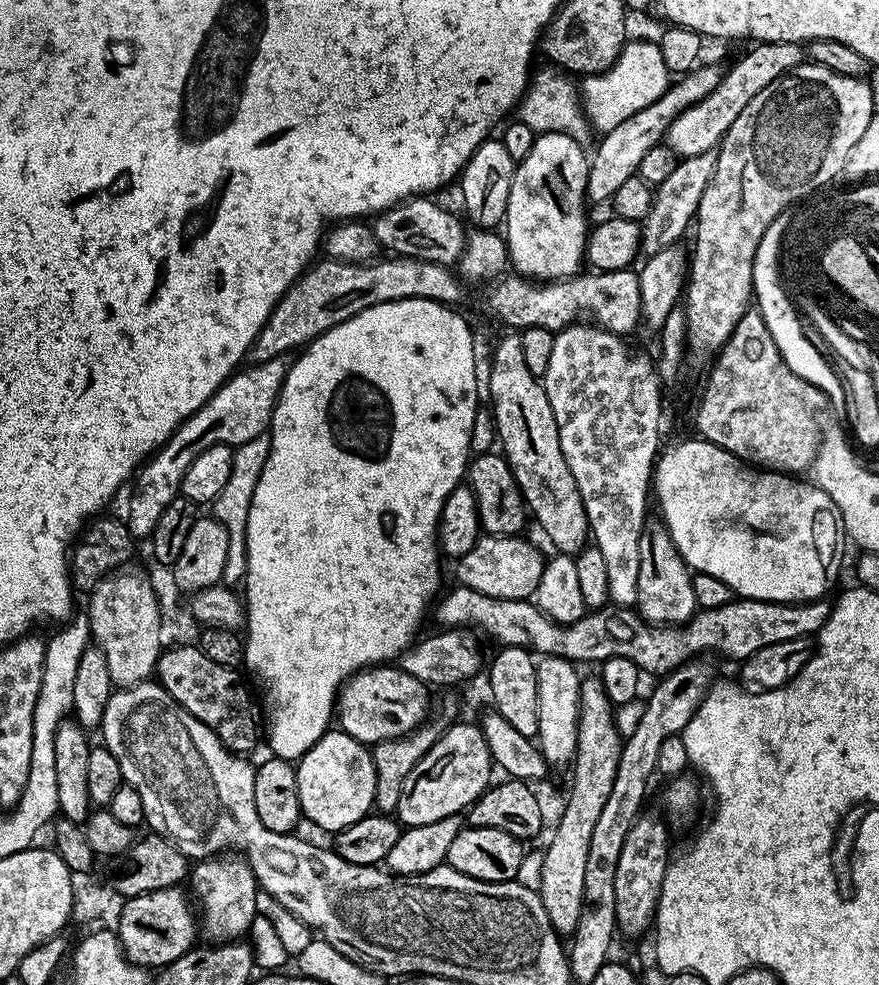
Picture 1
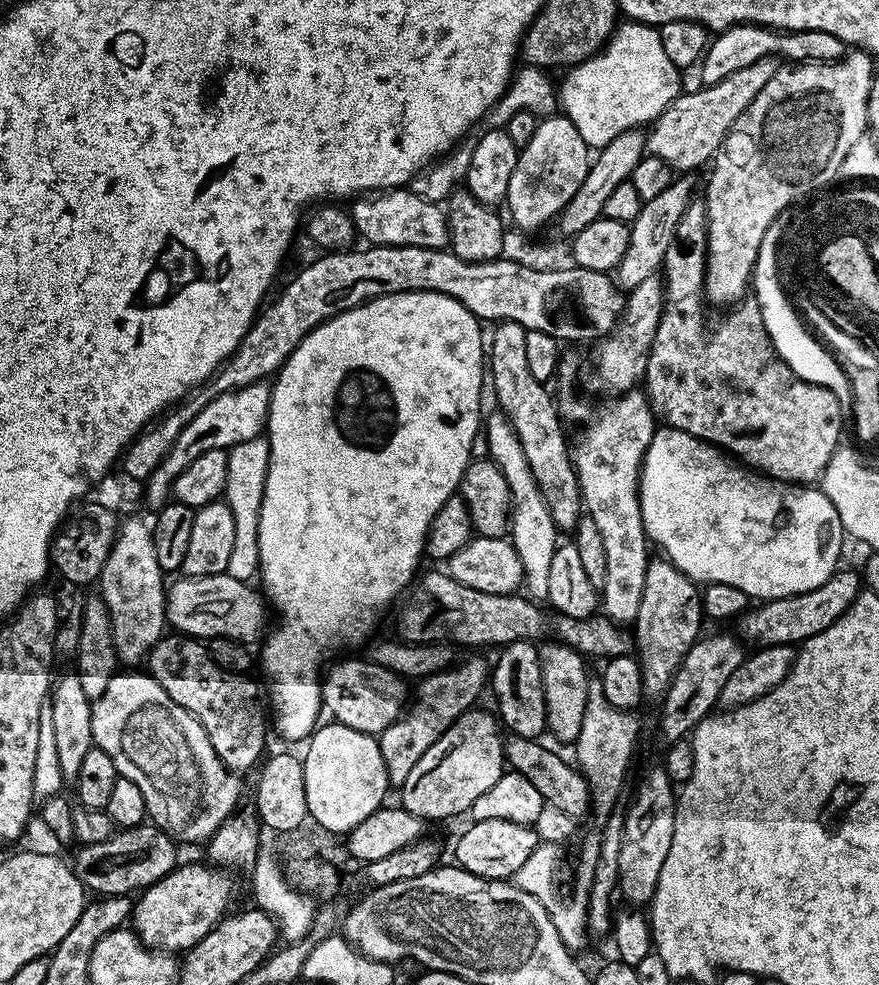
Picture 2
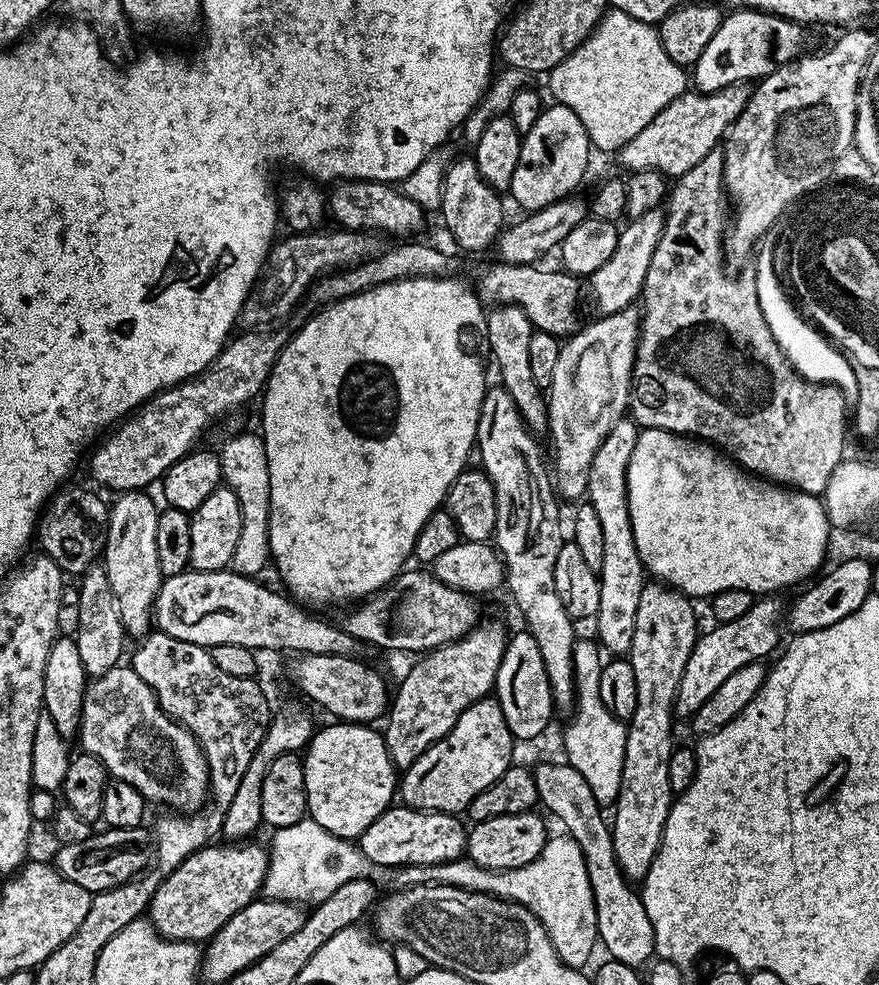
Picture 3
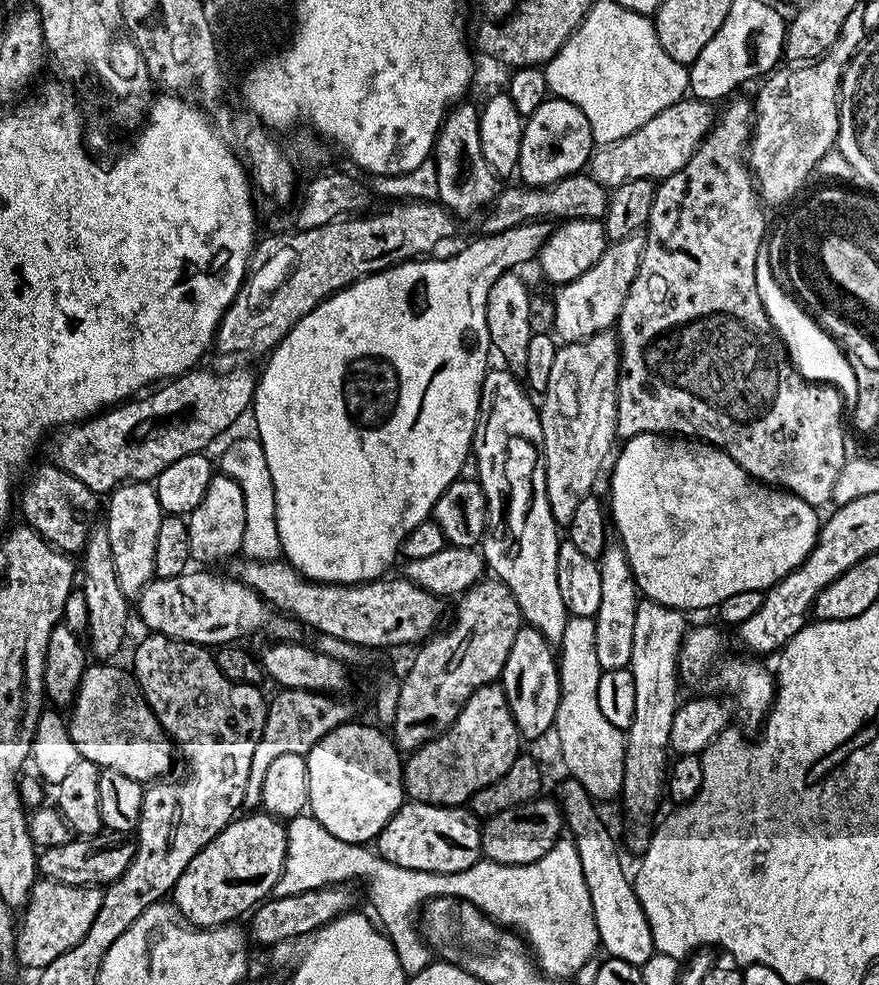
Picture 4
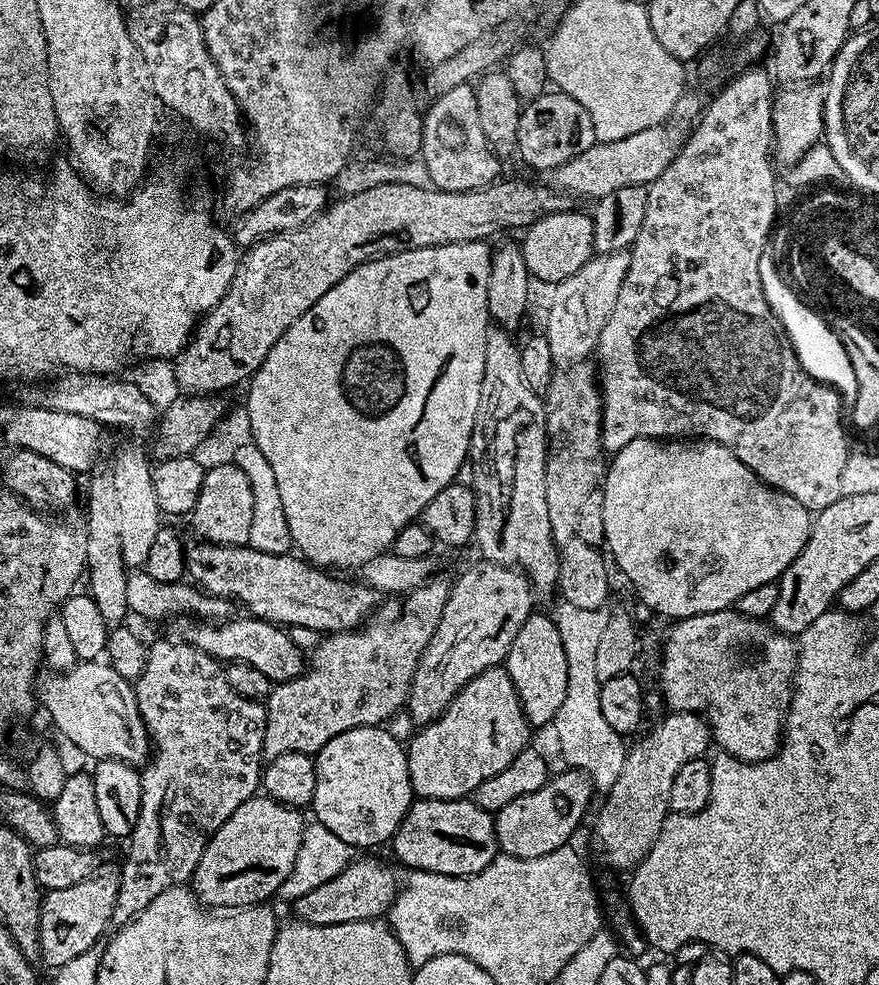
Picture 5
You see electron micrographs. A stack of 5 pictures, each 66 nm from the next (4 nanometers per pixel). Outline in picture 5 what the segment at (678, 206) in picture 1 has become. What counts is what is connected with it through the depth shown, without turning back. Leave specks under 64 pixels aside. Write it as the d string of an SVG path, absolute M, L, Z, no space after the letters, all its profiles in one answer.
M615 252L609 256L593 255L570 278L561 280L555 285L552 296L552 305L548 308L548 329L546 335L550 342L550 354L554 354L557 365L571 366L589 359L588 355L597 351L600 335L614 310L614 302L618 302L618 294L622 290L622 282L626 278L626 272L630 266L631 255L628 252Z

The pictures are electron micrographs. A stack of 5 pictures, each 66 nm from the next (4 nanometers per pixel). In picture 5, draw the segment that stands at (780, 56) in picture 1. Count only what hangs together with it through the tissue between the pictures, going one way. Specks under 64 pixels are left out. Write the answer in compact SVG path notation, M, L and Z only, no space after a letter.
M664 126L647 128L618 142L592 144L590 150L582 150L582 154L551 173L551 187L558 188L573 198L585 196L589 202L595 202L622 186L651 184L658 178L658 174L662 174L662 170L666 170L666 166L670 166L674 157L674 146L672 148L672 140L666 129Z

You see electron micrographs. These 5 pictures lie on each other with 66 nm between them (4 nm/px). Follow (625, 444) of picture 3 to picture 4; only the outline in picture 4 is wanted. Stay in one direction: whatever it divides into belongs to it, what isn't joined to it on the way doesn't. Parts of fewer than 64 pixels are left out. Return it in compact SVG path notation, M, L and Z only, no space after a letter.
M609 542L598 561L602 578L602 602L598 602L598 610L594 617L597 632L595 649L598 650L598 662L603 671L627 668L632 663L634 650L634 618L638 603L636 580L628 565L624 547L619 542Z

